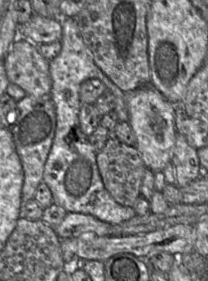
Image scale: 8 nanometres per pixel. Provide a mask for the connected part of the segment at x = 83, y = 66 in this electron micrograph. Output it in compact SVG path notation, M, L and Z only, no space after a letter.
M60 17L62 26L60 53L49 61L52 79L50 97L55 104L56 129L51 149L44 165L43 181L51 190L53 203L68 213L83 213L110 224L127 221L136 213L132 207L118 204L106 190L100 176L96 153L81 131L79 122L80 85L89 78L99 79L115 97L114 111L118 121L129 122L124 92L116 86L95 64L91 51L85 45L76 21L72 17Z

